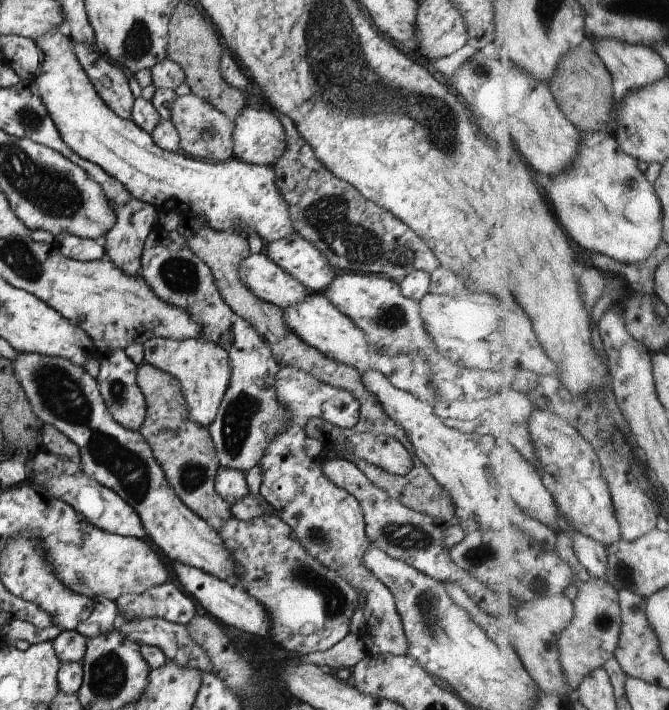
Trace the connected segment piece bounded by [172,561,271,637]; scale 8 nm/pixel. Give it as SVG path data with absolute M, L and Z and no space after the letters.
M174 561L174 580L182 587L186 594L190 595L198 604L201 611L214 618L216 621L222 621L226 626L234 626L236 630L256 634L256 636L271 636L269 628L269 616L265 608L254 598L252 598L242 587L232 585L227 580L222 580L213 574L207 573L202 569L191 567L181 562Z

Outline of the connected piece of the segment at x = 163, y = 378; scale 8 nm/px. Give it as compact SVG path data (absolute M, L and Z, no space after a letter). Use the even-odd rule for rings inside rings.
M146 362L138 365L136 376L147 406L139 433L149 444L178 498L217 532L232 514L230 504L215 489L215 476L220 466L209 429L189 416L186 399L176 377Z

